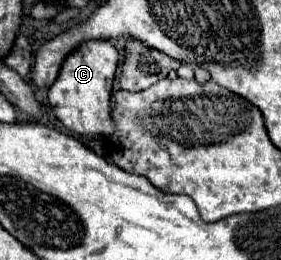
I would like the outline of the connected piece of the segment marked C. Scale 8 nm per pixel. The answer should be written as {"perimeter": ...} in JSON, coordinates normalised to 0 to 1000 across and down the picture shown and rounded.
{"perimeter":[[[313,154],[278,177],[221,246],[199,315],[171,346],[171,392],[192,446],[278,523],[363,538],[406,508],[399,462],[399,323],[420,269],[420,192],[391,162]]]}

